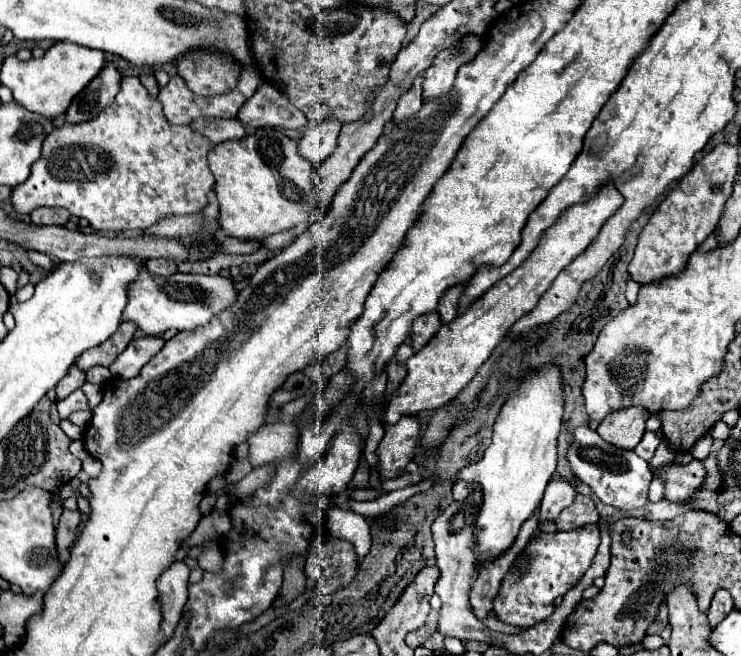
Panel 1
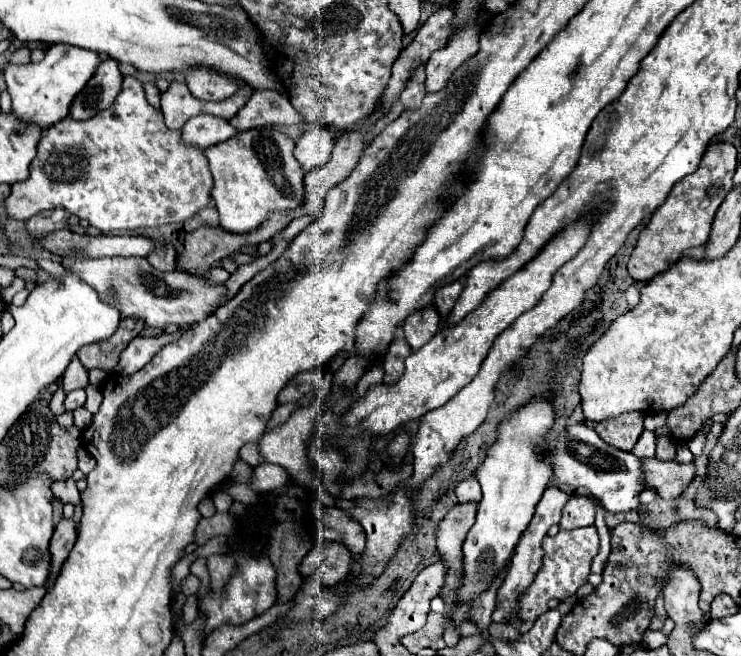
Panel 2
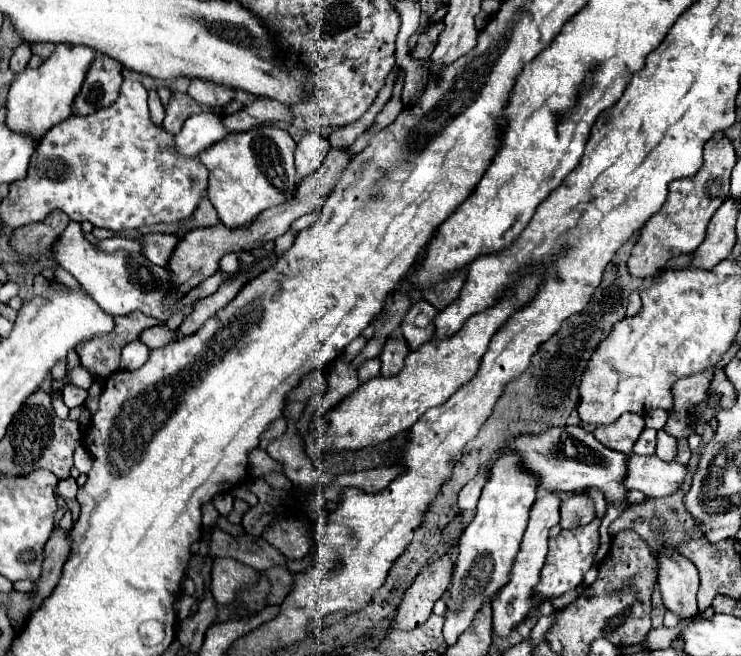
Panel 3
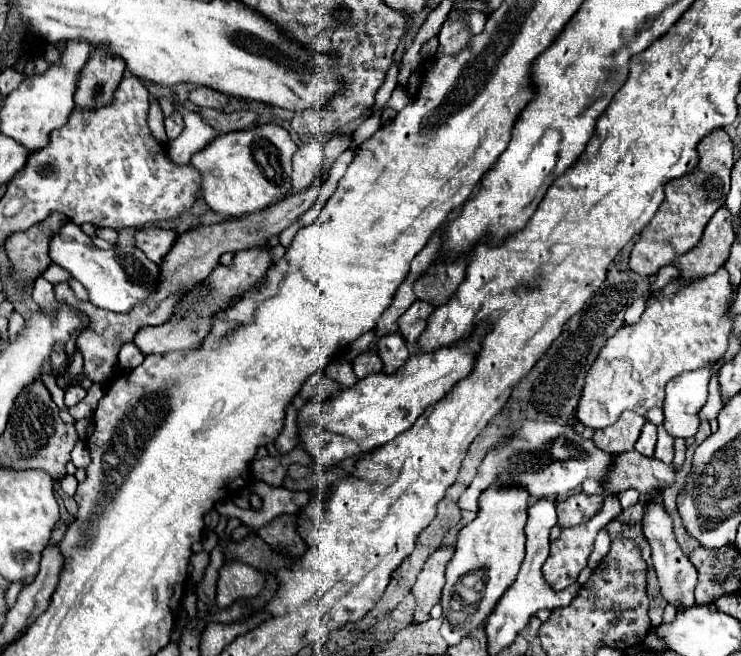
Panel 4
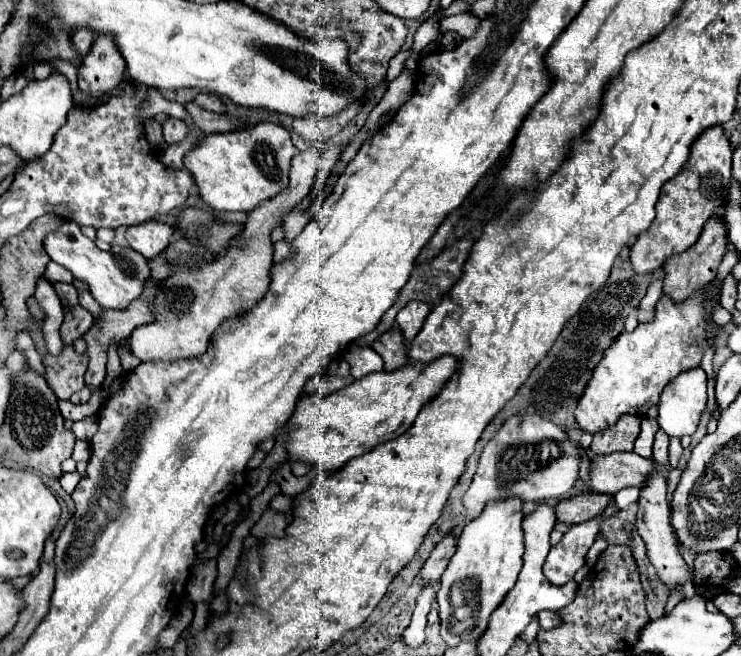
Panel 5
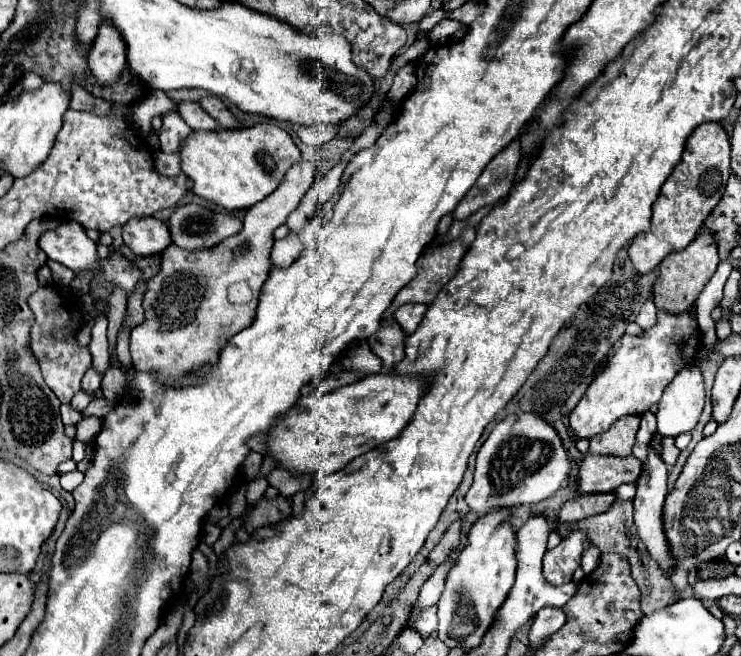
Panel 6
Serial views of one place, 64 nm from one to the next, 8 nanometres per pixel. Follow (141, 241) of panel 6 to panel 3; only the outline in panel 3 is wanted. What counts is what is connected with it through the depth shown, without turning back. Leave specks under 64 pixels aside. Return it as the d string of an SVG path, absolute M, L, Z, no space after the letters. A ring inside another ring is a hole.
M146 234L142 240L144 240L144 256L152 264L166 268L178 240L170 234Z

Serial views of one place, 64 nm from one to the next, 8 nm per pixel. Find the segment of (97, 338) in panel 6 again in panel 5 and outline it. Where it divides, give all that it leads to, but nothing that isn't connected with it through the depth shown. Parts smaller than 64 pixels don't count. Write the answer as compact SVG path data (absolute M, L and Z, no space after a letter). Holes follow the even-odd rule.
M83 291L82 294L79 295L79 304L88 310L94 320L100 319L102 316L102 307L94 300L93 296L90 294L89 291Z

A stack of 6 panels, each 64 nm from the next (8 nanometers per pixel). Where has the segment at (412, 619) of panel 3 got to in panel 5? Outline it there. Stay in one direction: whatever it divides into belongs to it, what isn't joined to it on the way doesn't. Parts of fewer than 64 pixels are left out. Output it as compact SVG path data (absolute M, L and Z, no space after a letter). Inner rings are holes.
M446 534L444 540L432 550L426 564L420 570L420 578L424 580L424 586L428 586L430 582L440 582L440 576L454 552L456 552L456 538L452 534Z

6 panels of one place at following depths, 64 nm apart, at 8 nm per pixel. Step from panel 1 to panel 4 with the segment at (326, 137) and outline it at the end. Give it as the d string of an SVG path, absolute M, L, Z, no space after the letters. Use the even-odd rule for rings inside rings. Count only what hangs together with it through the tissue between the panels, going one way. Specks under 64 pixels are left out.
M308 138L294 154L294 172L292 172L292 192L298 192L300 188L306 188L312 178L316 176L318 166L322 164L324 156L324 142L318 138Z

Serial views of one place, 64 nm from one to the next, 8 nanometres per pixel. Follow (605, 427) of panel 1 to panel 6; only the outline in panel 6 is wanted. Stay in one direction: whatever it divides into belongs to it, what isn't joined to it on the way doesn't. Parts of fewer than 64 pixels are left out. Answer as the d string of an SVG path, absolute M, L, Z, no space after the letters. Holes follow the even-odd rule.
M624 416L616 420L616 424L612 424L610 430L590 440L590 452L592 454L612 454L612 456L632 454L638 426L640 426L640 416Z

